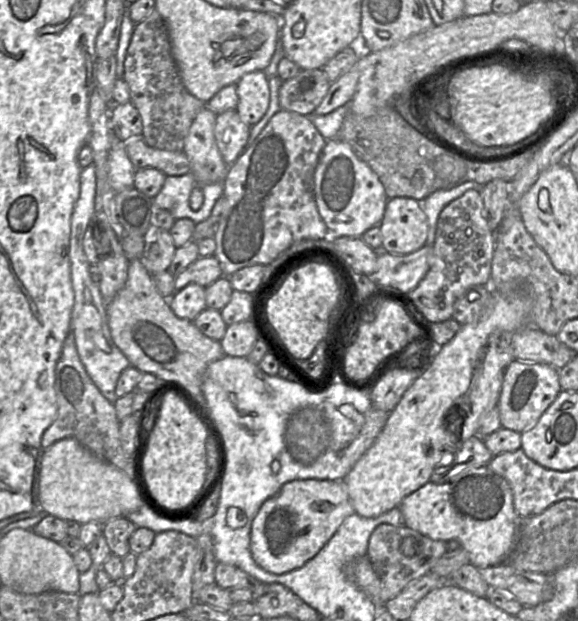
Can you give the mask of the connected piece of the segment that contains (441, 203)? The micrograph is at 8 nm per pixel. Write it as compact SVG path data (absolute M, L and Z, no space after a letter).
M468 181L457 185L450 189L437 190L430 194L422 203L422 208L427 216L428 221L428 235L425 245L432 246L435 241L437 220L440 212L452 201L460 198L469 190L476 190L481 192L484 185L478 184L474 181Z

